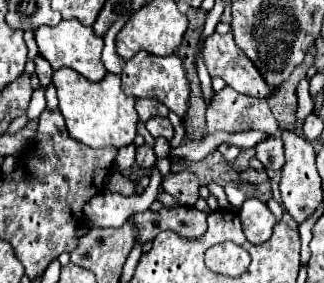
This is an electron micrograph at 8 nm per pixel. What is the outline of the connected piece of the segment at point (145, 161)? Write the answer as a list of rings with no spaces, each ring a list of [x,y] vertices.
[[[148,145],[138,147],[138,149],[136,149],[136,163],[138,163],[140,167],[146,167],[146,169],[154,167],[154,163],[156,163],[156,155],[154,155],[152,147],[148,147]]]

